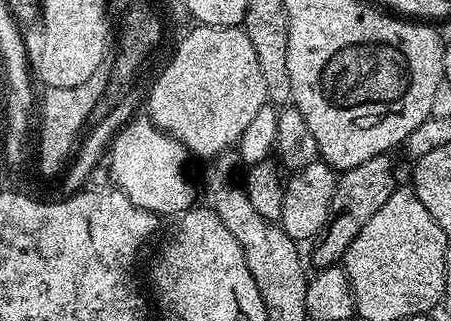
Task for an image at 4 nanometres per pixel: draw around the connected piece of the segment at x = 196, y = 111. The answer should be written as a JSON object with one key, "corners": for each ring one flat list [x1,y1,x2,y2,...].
{"corners":[[192,26,192,31,179,43,175,56,167,63,167,68,159,75,155,83,155,92,145,99,146,114,152,123,181,141,188,152,200,155,206,161,214,160,236,146,245,133,249,121,253,121,257,109,268,106,265,77,261,77,261,65,257,65,257,53,253,50,249,37,242,26,237,27,205,27]]}

